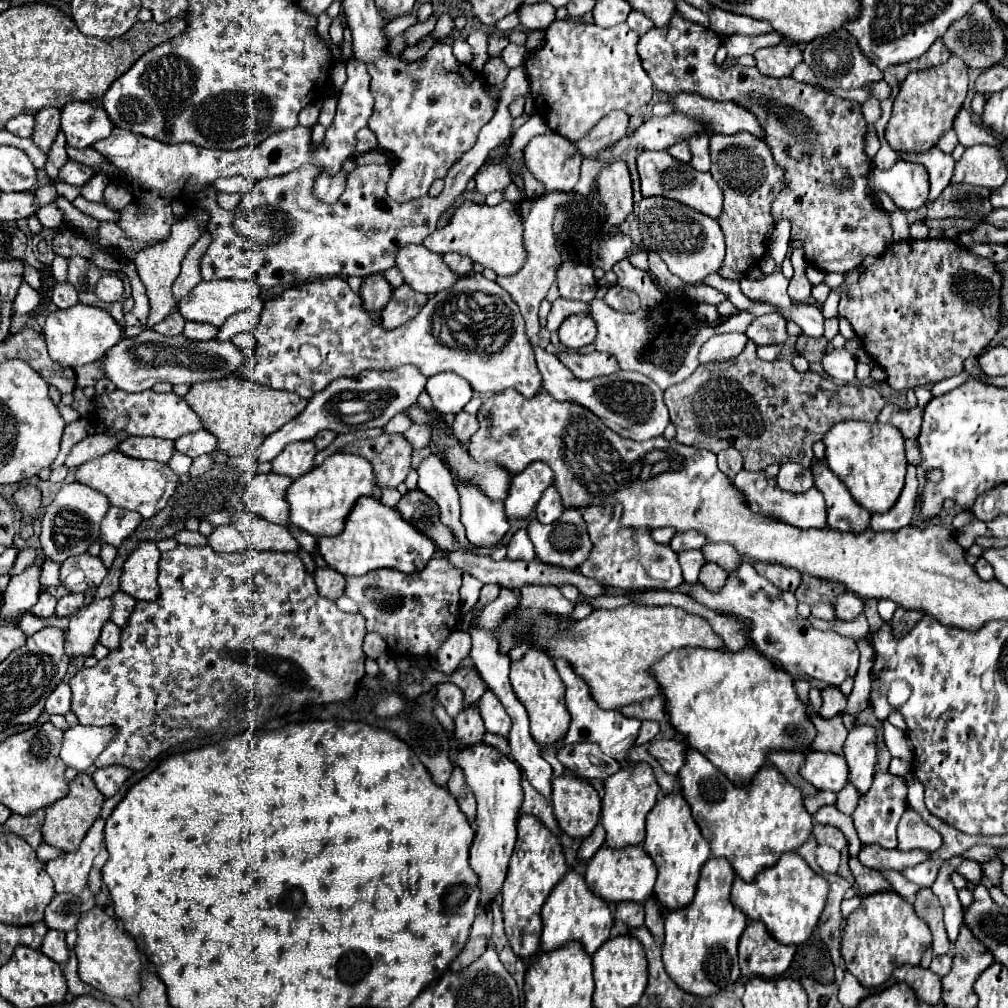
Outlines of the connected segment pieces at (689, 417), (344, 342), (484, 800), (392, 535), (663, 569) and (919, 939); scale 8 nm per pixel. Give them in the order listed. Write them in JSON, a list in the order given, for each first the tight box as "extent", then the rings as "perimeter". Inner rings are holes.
[{"extent":[664,342,886,472],"perimeter":[[[748,342],[742,354],[730,362],[700,364],[690,378],[670,386],[664,402],[676,426],[676,440],[714,454],[734,446],[744,456],[744,468],[760,472],[770,464],[800,462],[812,466],[812,444],[838,422],[876,422],[886,400],[872,386],[846,386],[814,372],[796,372],[792,362],[764,362],[756,356],[756,344]],[[712,424],[728,424],[712,428]]]},{"extent":[238,272,542,400],"perimeter":[[[476,272],[462,276],[454,288],[434,294],[416,318],[412,318],[410,322],[406,322],[396,330],[384,330],[380,324],[374,324],[368,312],[364,310],[360,296],[352,292],[342,278],[328,278],[292,286],[284,290],[278,298],[266,302],[262,320],[258,322],[254,336],[258,340],[258,348],[244,350],[246,356],[254,358],[254,366],[242,368],[238,376],[250,376],[252,380],[264,386],[296,392],[306,400],[310,400],[316,392],[324,390],[336,378],[352,378],[364,370],[394,370],[404,364],[420,368],[420,372],[426,376],[434,376],[438,372],[456,372],[470,382],[474,392],[484,396],[498,394],[506,388],[518,390],[520,394],[524,394],[524,398],[534,398],[538,392],[542,392],[542,378],[536,360],[532,358],[534,348],[526,336],[524,318],[516,302],[504,288],[500,288],[496,282],[486,280],[482,274]],[[470,296],[472,300],[482,304],[480,312],[470,310],[468,306]],[[462,330],[466,330],[464,344],[454,338],[454,334]]]},{"extent":[454,740,522,910],"perimeter":[[[454,740],[456,748],[456,764],[462,768],[466,776],[468,788],[474,792],[478,802],[478,816],[476,816],[476,838],[470,848],[470,866],[478,876],[480,886],[480,902],[478,908],[484,910],[490,906],[502,890],[502,882],[508,872],[508,862],[516,844],[516,818],[522,804],[522,786],[520,786],[520,770],[518,766],[502,756],[496,748],[480,742],[474,748],[460,750],[458,742]]]},{"extent":[318,496,434,576],"perimeter":[[[366,496],[356,502],[356,508],[350,512],[340,536],[318,538],[320,556],[330,564],[330,568],[344,576],[364,576],[380,568],[392,568],[404,574],[420,572],[424,568],[424,546],[434,548],[424,534],[400,518],[398,510],[384,506],[374,496]]]},{"extent":[578,506,684,590],"perimeter":[[[582,506],[580,512],[588,526],[588,536],[592,540],[592,554],[578,568],[582,574],[622,590],[674,590],[684,582],[678,554],[668,544],[654,542],[650,536],[650,528],[620,526],[620,506]]]},{"extent":[840,890,932,988],"perimeter":[[[886,890],[864,896],[860,906],[848,916],[840,954],[846,962],[846,970],[852,972],[864,988],[876,988],[884,984],[898,966],[920,964],[922,952],[930,946],[930,942],[932,936],[928,924],[916,916],[912,904],[894,890]]]}]

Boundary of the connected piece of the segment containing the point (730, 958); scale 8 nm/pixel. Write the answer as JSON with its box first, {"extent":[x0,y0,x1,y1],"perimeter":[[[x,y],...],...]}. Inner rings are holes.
{"extent":[662,858,748,996],"perimeter":[[[710,858],[700,872],[696,896],[690,906],[666,916],[666,940],[662,960],[668,976],[684,990],[696,996],[712,996],[732,986],[738,976],[738,940],[748,918],[730,902],[734,870],[724,858]]]}

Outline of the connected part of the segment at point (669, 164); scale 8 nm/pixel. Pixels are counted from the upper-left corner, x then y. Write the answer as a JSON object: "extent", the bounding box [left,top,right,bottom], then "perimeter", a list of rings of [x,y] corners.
{"extent":[636,150,722,218],"perimeter":[[[638,150],[636,156],[636,166],[638,166],[638,176],[642,184],[642,196],[664,196],[678,200],[694,210],[700,210],[702,214],[708,214],[712,218],[718,218],[722,212],[722,190],[718,188],[716,180],[710,176],[710,172],[698,172],[690,164],[676,162],[666,150],[660,152],[650,152],[650,150]]]}

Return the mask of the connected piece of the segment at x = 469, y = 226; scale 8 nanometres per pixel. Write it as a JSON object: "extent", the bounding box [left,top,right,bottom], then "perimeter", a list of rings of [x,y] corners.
{"extent":[424,202,526,276],"perimeter":[[[464,202],[452,216],[452,222],[432,236],[424,240],[428,250],[446,254],[458,252],[470,256],[474,262],[482,264],[484,268],[492,268],[498,276],[512,276],[524,266],[526,250],[524,250],[524,226],[520,208],[512,202],[500,202],[498,206],[484,206],[474,202]]]}

